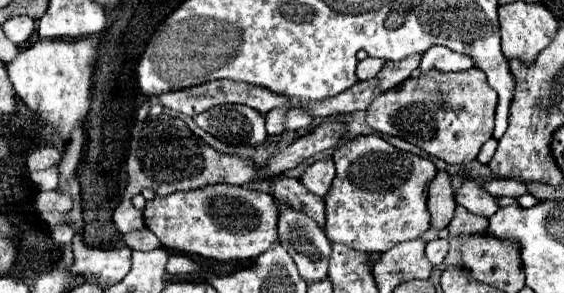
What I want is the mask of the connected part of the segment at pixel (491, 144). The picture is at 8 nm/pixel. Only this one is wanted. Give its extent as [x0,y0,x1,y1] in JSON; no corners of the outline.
[477,138,497,164]

